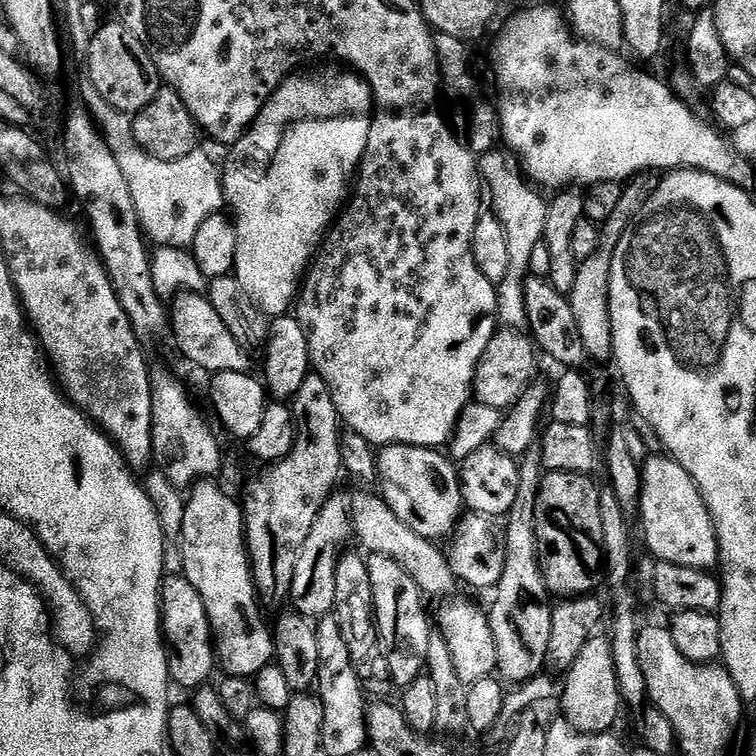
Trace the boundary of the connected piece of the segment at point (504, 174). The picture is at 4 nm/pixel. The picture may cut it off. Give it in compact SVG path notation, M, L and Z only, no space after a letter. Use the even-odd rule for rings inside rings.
M493 150L479 157L478 167L483 187L492 195L491 211L502 222L506 230L506 247L510 249L510 266L506 278L498 286L496 310L498 320L504 326L526 325L526 305L523 297L524 279L529 275L528 263L534 246L542 243L546 230L548 200L535 192L537 189L530 183L522 171L520 157L511 150Z

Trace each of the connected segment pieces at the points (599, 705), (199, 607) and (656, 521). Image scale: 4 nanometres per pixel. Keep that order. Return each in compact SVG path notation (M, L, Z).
M603 634L589 638L586 646L578 650L578 658L574 658L574 662L567 665L566 672L568 677L563 677L562 680L562 701L564 700L562 714L569 726L577 732L611 733L616 719L620 716L620 708L622 709L611 639Z
M183 574L165 575L160 586L160 614L162 617L162 635L168 654L168 674L173 685L195 690L205 687L212 676L212 667L218 664L214 647L212 627L206 614L206 606L190 586Z
M652 454L648 461L643 461L640 473L640 524L644 527L644 540L657 561L665 560L674 566L702 568L712 570L717 567L720 558L720 547L714 530L712 515L708 513L706 502L700 493L700 487L686 474L682 465L662 454Z

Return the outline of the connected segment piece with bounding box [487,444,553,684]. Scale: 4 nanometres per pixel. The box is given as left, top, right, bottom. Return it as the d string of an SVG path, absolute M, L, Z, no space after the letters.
M532 445L518 463L518 493L504 522L503 574L487 613L488 624L495 638L497 673L510 684L524 683L545 669L543 666L547 665L550 654L548 648L553 609L536 553L537 498L544 473L539 445Z

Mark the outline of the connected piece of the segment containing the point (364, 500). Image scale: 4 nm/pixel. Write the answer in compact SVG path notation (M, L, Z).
M379 495L360 496L357 500L353 499L351 505L352 530L355 539L360 539L365 553L394 558L394 562L398 562L410 574L410 578L414 578L414 582L418 582L425 597L448 596L455 588L458 588L458 581L452 573L449 557L445 553L443 556L436 549L439 547L433 541L414 534L414 530L410 530L410 526L406 526L406 522L402 522L398 518L398 514L394 514L394 510L390 510L388 503Z

